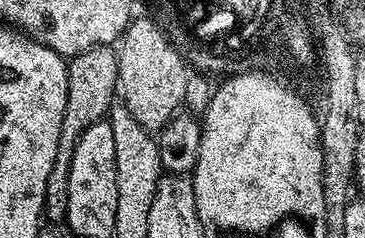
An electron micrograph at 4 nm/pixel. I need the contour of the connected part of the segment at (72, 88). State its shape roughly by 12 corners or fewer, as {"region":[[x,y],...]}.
{"region":[[110,45],[69,58],[68,99],[45,220],[61,222],[74,145],[103,120],[119,89]]}

